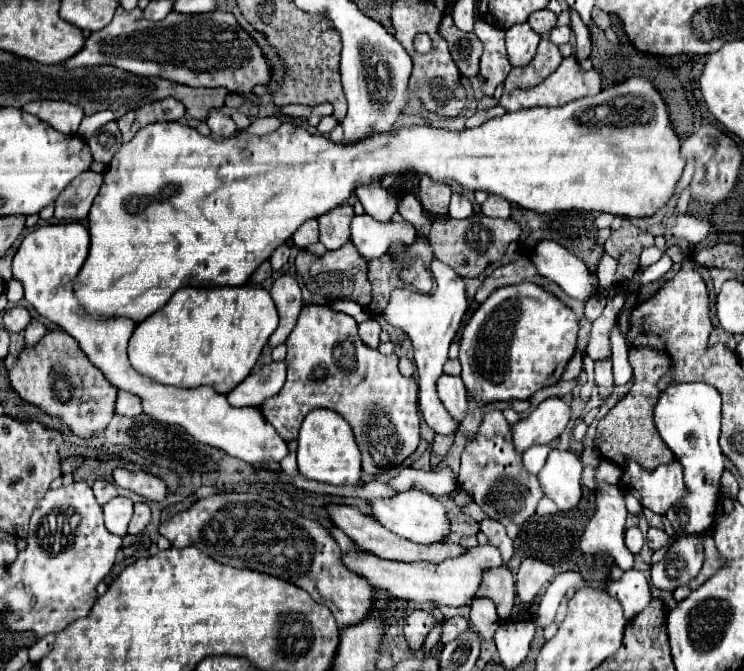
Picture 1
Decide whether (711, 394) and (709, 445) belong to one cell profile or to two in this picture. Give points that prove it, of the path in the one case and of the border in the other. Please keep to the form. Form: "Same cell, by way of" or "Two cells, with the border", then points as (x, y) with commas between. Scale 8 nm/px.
Same cell, by way of (709, 421)

